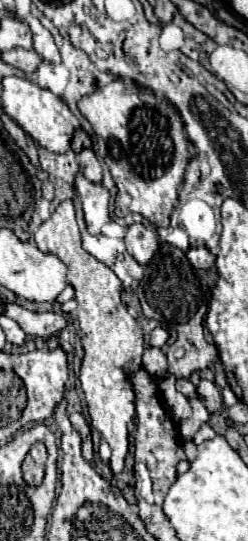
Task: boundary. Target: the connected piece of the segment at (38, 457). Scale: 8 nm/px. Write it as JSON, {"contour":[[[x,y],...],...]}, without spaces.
{"contour":[[[41,443],[33,445],[33,449],[27,453],[23,461],[23,477],[29,485],[39,485],[45,469],[45,459],[47,459],[47,451]]]}

